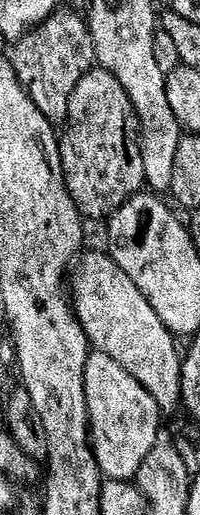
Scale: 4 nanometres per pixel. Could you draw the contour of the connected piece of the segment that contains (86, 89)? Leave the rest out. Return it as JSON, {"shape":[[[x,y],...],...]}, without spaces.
{"shape":[[[94,68],[71,92],[69,120],[60,135],[61,163],[67,192],[82,219],[108,220],[146,185],[141,131],[131,96],[110,70]]]}

